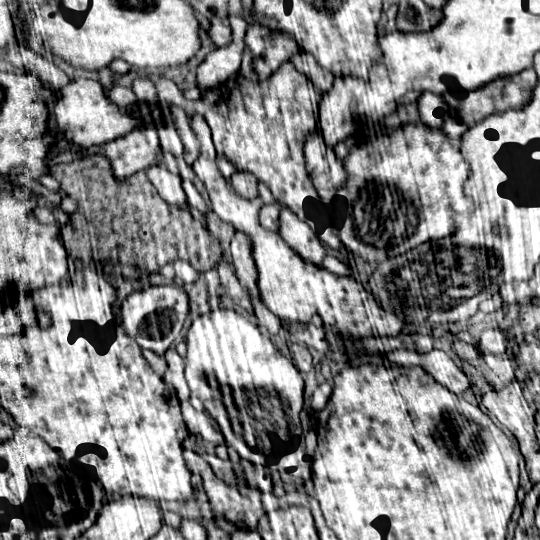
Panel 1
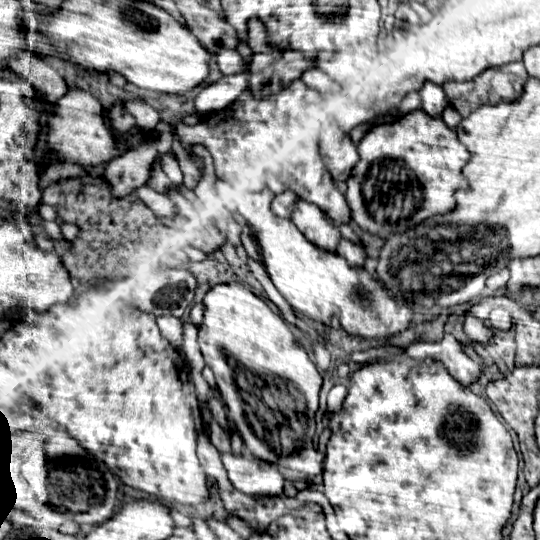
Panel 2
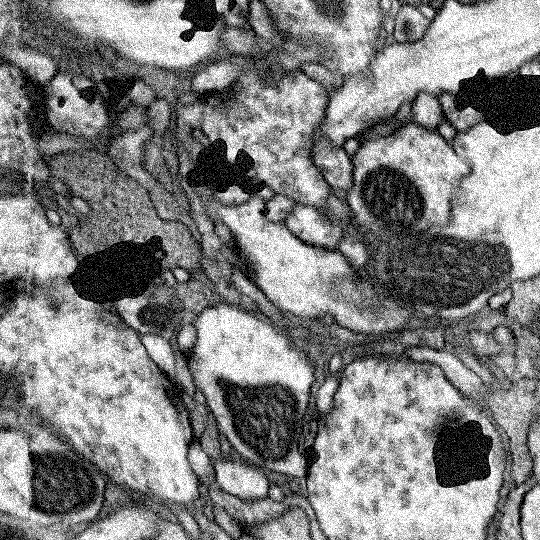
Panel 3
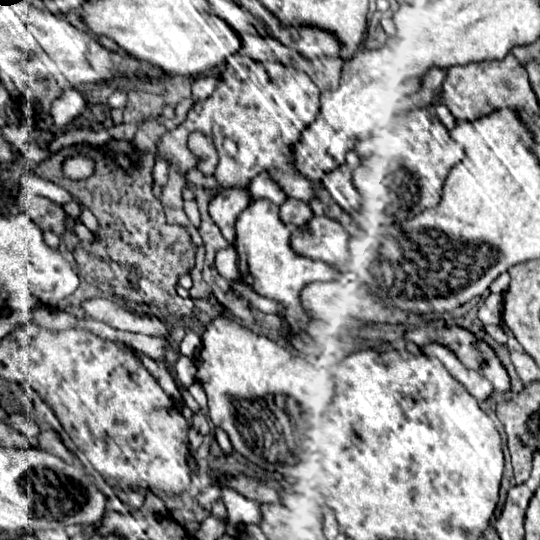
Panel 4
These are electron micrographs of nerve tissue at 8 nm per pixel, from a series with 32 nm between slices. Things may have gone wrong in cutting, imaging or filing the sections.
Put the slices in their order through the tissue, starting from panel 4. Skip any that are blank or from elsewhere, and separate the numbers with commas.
4, 3, 2, 1

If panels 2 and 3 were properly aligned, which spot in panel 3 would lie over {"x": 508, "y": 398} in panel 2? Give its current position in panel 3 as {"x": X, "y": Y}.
{"x": 505, "y": 405}

